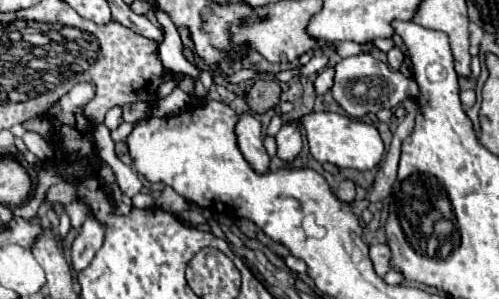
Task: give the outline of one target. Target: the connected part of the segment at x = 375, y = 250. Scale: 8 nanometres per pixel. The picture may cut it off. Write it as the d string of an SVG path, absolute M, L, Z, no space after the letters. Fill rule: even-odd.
M372 245L370 247L370 259L372 259L374 269L380 277L386 275L392 269L392 265L390 265L390 247L388 245Z

